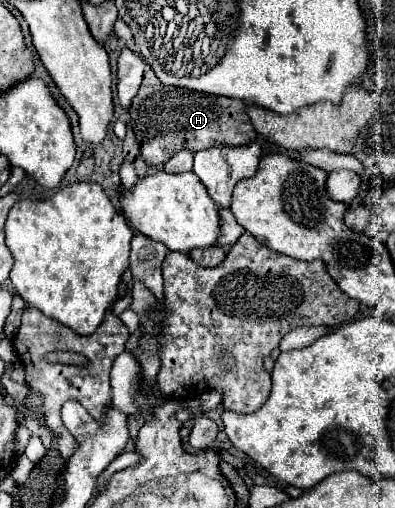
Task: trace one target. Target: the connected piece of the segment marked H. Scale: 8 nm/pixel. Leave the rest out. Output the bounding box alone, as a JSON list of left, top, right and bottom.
[129,69,257,167]

